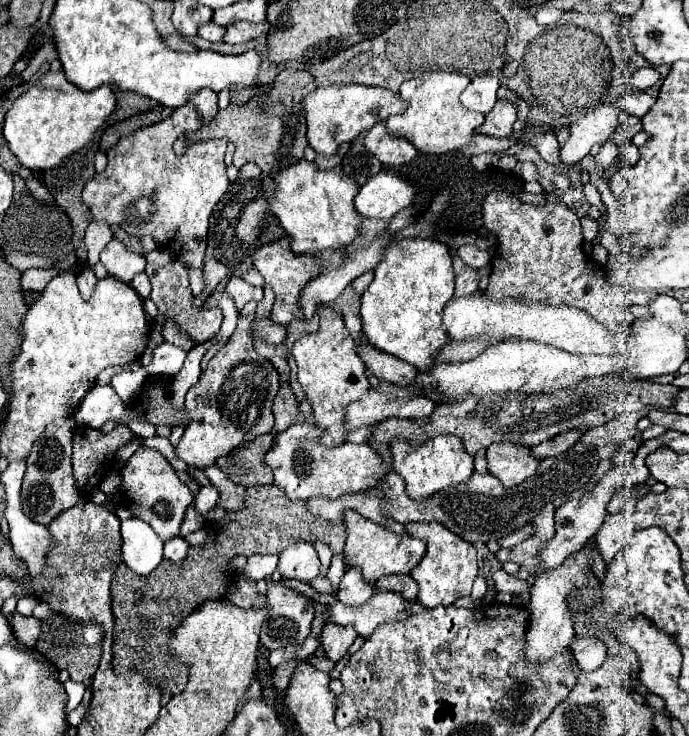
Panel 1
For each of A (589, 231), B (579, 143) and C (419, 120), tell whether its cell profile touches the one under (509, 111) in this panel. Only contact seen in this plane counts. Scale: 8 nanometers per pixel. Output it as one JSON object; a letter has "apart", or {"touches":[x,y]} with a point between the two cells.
{"A":"apart","B":"apart","C":{"touches":[480,124]}}

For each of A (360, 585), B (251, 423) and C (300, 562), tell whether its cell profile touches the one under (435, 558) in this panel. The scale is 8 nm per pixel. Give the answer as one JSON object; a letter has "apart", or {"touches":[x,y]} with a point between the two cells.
{"A":"apart","B":"apart","C":"apart"}

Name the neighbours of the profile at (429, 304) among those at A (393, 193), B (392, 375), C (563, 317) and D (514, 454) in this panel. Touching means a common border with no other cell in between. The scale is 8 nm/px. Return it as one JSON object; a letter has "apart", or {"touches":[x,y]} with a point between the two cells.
{"A":"apart","B":{"touches":[387,353]},"C":{"touches":[442,322]},"D":"apart"}

